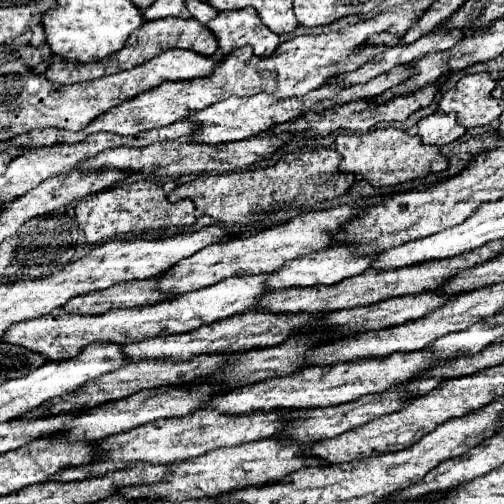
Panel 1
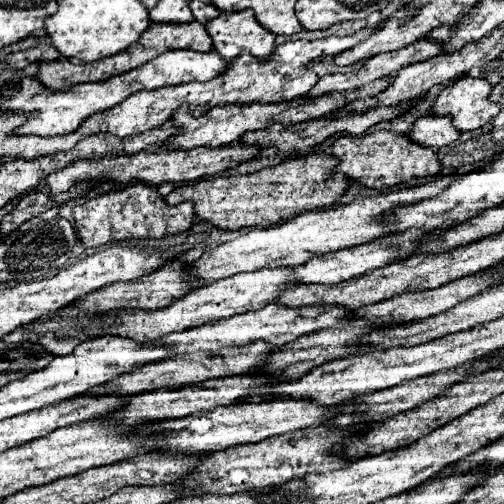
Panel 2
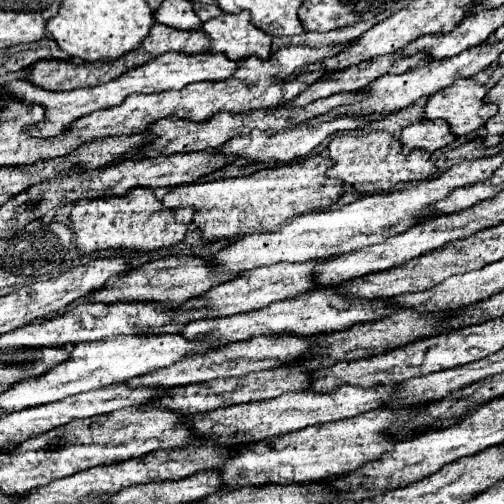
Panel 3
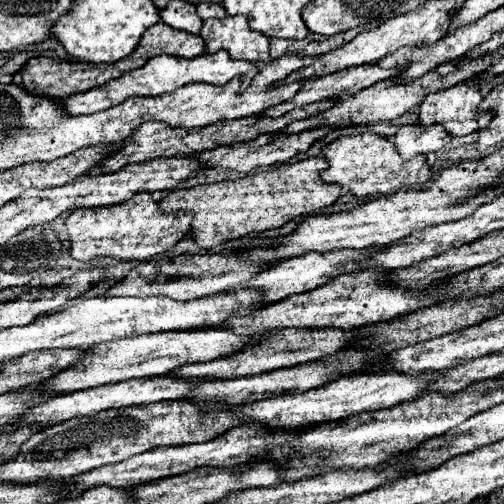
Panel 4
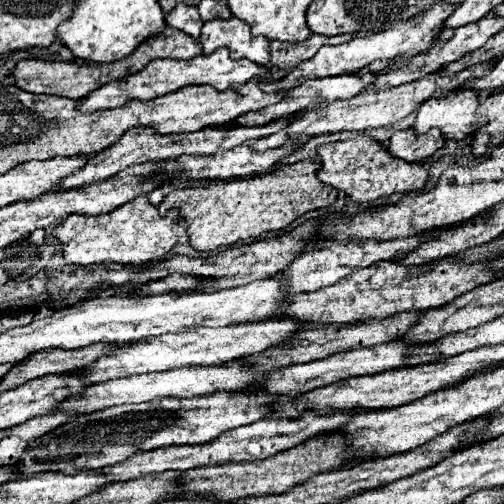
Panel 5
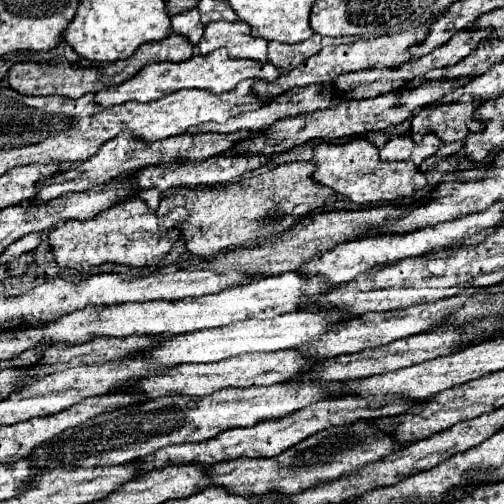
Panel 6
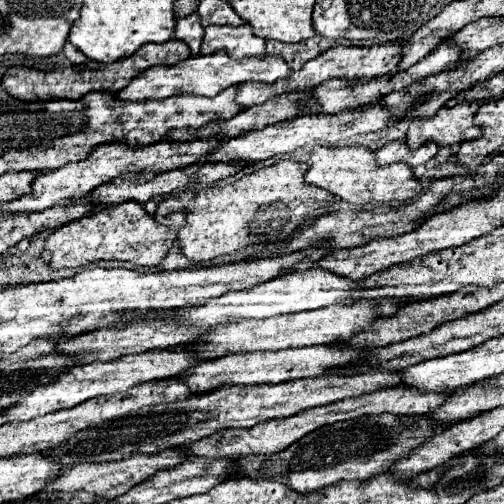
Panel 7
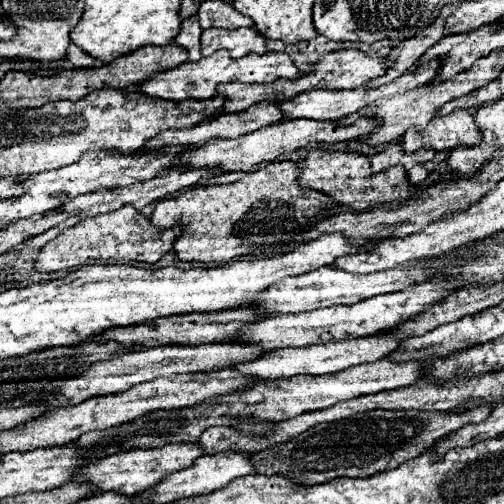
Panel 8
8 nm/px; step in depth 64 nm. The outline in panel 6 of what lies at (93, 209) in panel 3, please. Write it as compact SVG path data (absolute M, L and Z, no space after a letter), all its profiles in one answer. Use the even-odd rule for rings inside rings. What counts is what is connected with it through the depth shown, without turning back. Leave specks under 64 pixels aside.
M124 200L96 214L90 220L68 220L64 226L48 234L48 244L60 268L86 270L104 262L128 266L154 266L166 258L178 242L178 228L166 228L154 212L148 210L144 200Z

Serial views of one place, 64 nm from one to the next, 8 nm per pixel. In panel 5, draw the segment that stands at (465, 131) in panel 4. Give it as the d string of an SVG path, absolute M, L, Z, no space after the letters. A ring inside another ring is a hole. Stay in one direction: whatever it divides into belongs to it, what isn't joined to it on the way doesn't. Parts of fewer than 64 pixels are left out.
M460 88L448 92L440 98L426 100L414 122L414 130L418 134L428 132L430 128L438 128L446 140L464 140L478 126L478 96L468 88Z

